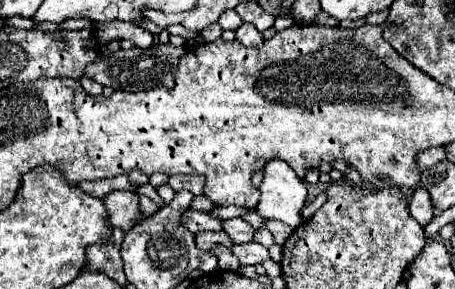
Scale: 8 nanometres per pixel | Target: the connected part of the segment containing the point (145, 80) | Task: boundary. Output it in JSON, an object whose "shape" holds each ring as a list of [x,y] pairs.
{"shape":[[[153,44],[151,48],[145,50],[141,48],[117,50],[105,60],[89,64],[85,76],[97,80],[103,86],[111,86],[113,90],[125,90],[125,92],[141,92],[141,90],[151,90],[155,86],[173,88],[173,78],[175,78],[173,68],[179,64],[183,54],[187,54],[185,48],[175,48],[171,44]]]}

